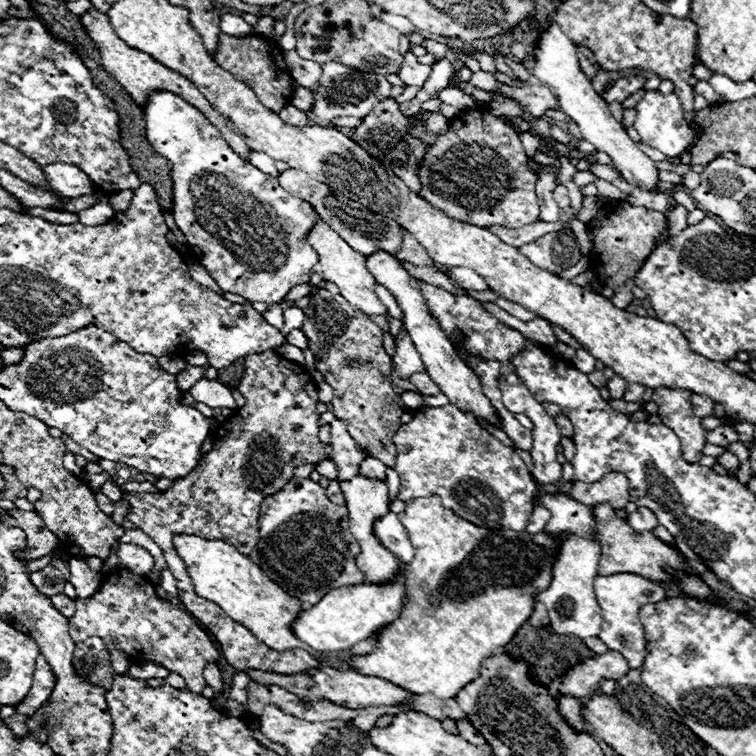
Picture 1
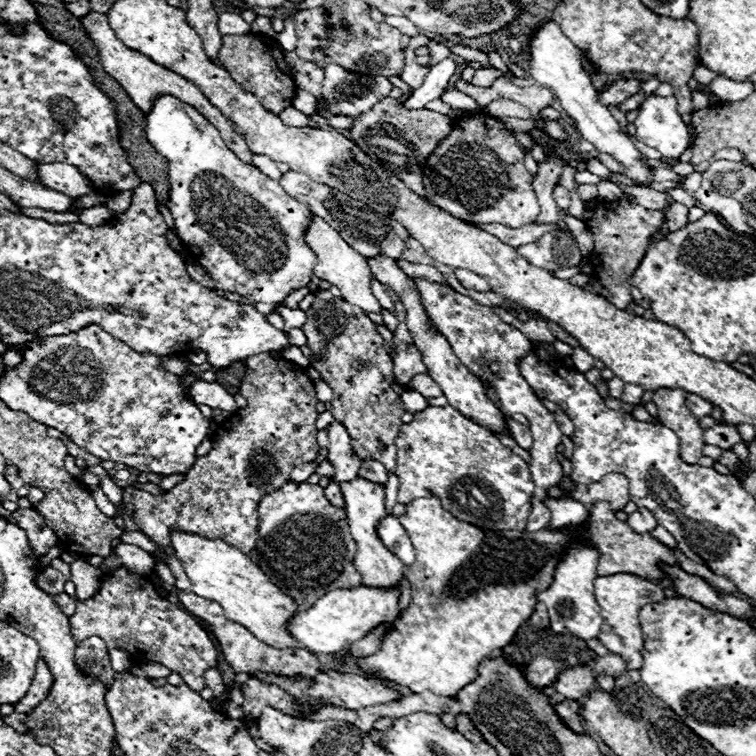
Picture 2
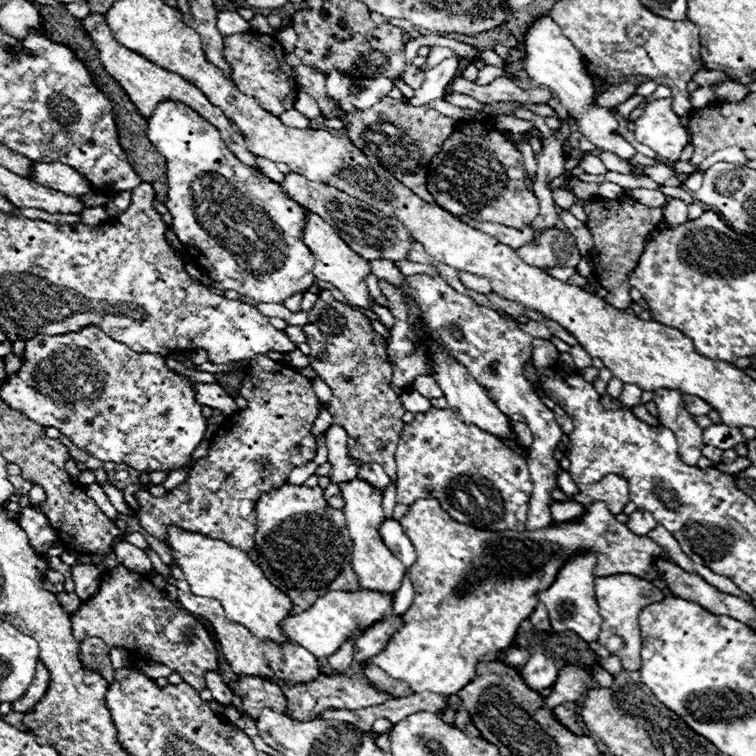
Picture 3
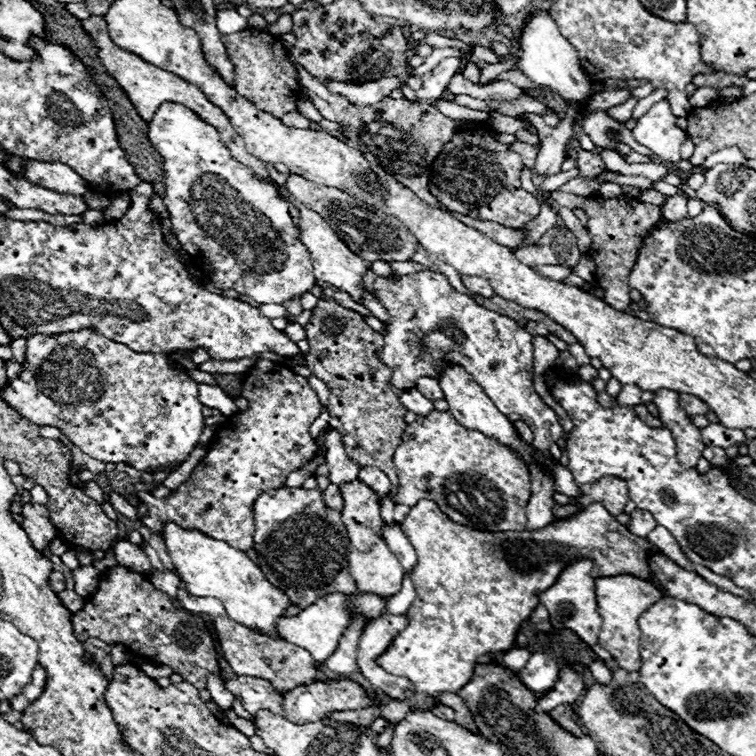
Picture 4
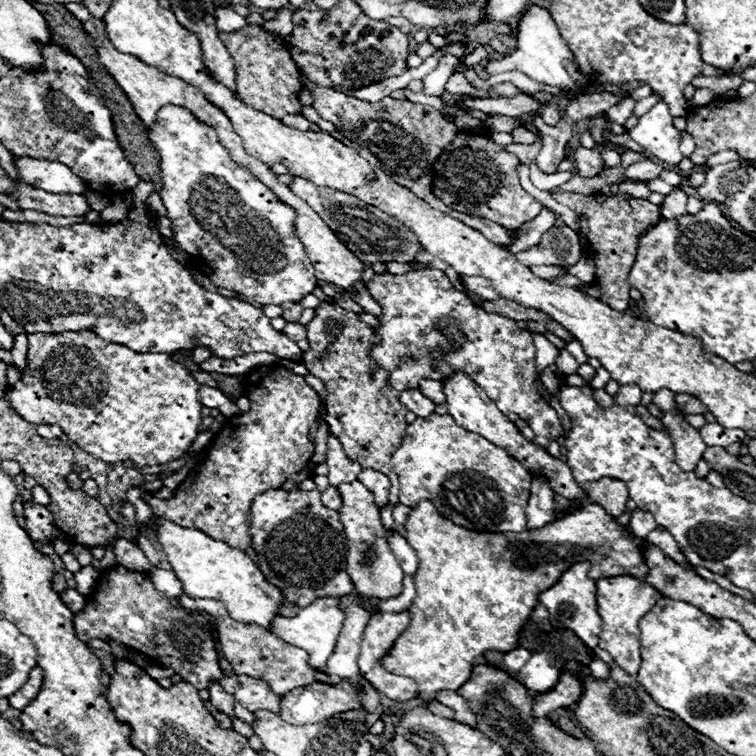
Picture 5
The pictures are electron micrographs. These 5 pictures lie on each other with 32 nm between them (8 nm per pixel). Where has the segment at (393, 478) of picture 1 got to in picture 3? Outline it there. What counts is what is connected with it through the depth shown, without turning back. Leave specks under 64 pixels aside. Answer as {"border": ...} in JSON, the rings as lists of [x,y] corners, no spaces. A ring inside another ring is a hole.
{"border":[[[390,482],[390,488],[384,492],[382,498],[382,510],[384,510],[384,518],[392,518],[392,510],[396,506],[396,484]]]}

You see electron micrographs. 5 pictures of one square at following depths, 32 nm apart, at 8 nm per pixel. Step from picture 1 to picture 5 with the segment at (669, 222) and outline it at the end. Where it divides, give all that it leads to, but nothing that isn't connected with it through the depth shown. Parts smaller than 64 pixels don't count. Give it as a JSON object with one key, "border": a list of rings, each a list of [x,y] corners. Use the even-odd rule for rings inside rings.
{"border":[[[674,188],[668,196],[664,196],[664,202],[660,204],[662,218],[674,218],[686,214],[686,194],[680,188]]]}

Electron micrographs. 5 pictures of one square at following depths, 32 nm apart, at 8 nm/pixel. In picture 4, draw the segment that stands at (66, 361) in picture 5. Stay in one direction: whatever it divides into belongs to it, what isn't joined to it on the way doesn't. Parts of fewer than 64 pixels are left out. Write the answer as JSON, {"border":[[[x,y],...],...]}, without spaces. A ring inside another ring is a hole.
{"border":[[[88,328],[58,336],[30,336],[22,378],[10,382],[2,394],[20,416],[38,426],[60,428],[70,442],[92,458],[112,464],[128,462],[136,470],[184,462],[204,428],[198,384],[182,366],[172,364],[166,354],[138,354]]]}

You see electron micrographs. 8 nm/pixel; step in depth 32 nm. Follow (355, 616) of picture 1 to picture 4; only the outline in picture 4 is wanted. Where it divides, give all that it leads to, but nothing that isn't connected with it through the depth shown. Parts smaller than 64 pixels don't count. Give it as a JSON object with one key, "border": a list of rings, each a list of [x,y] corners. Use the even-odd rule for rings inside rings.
{"border":[[[330,594],[324,598],[318,598],[314,604],[310,604],[308,608],[304,608],[300,614],[288,618],[278,618],[276,620],[276,630],[280,634],[280,638],[284,638],[286,642],[292,642],[304,650],[310,652],[312,660],[316,662],[316,666],[322,666],[330,654],[334,654],[338,640],[344,632],[344,628],[348,626],[348,608],[354,606],[356,610],[364,612],[368,618],[376,618],[380,614],[384,614],[384,602],[380,596],[374,594],[352,594],[352,596],[344,596],[344,594]]]}

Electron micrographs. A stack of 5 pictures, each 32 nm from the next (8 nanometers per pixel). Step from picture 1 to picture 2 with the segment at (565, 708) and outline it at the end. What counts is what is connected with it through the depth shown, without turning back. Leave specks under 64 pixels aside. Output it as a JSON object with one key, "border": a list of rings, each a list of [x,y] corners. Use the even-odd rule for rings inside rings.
{"border":[[[564,700],[562,704],[558,704],[556,714],[562,718],[562,722],[576,734],[584,734],[584,722],[580,716],[580,702],[576,700]]]}

